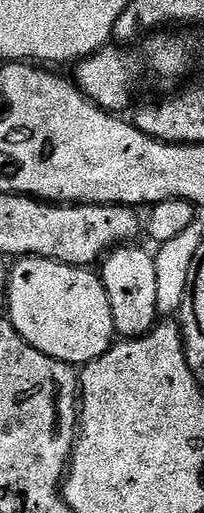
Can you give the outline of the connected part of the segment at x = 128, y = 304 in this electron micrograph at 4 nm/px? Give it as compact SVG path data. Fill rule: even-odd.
M135 242L116 246L101 261L101 279L109 298L109 306L113 310L115 334L119 338L146 336L161 316L157 306L155 257L150 251L147 253L145 249L138 248L139 246Z

